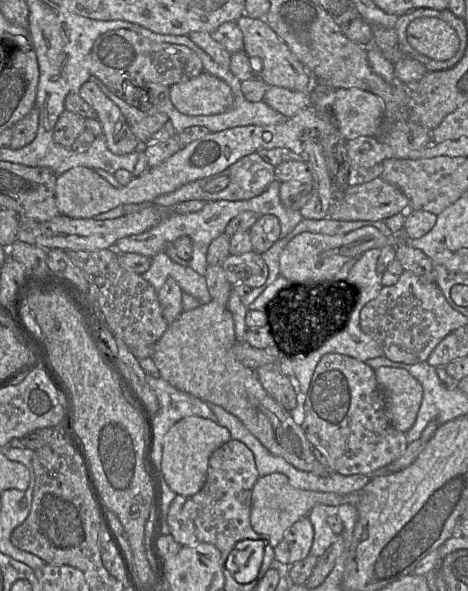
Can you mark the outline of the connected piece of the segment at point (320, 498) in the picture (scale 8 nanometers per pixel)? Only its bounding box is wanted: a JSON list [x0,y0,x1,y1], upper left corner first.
[250,473,360,548]

